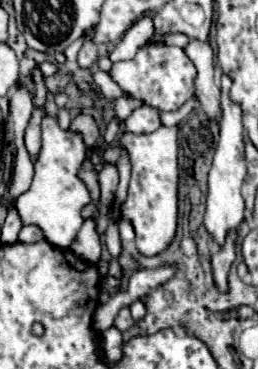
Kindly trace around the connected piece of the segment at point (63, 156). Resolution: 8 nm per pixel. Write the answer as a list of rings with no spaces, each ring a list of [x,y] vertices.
[[[51,116],[43,118],[41,152],[35,162],[35,178],[31,188],[19,196],[17,212],[23,224],[35,224],[43,230],[45,238],[57,248],[69,248],[79,232],[84,219],[81,210],[91,202],[87,186],[79,180],[77,172],[85,158],[85,144],[79,134],[65,132]]]

